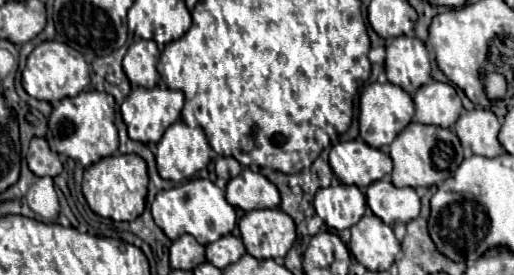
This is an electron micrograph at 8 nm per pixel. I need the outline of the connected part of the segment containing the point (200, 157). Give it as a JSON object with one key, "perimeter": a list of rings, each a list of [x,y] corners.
{"perimeter":[[[179,120],[163,134],[155,158],[161,178],[181,182],[209,164],[211,146],[201,128],[191,130]]]}

